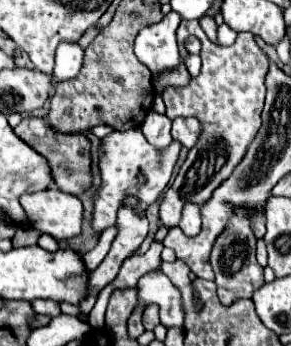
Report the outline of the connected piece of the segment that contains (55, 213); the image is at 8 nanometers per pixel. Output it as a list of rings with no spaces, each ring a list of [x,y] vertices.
[[[45,189],[23,195],[19,201],[29,225],[41,233],[49,233],[57,241],[81,235],[83,205],[77,197],[61,193],[59,189]]]

